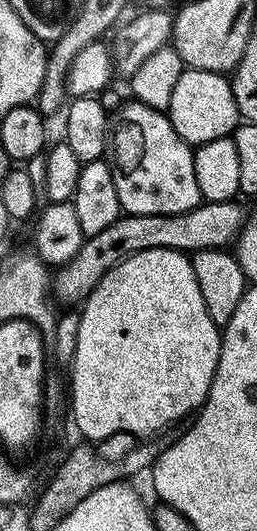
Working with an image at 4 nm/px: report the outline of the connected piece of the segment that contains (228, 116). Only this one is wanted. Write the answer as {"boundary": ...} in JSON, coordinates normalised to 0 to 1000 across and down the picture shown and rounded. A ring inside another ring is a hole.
{"boundary":[[[724,128],[700,139],[700,154],[685,154],[654,217],[685,252],[743,275],[895,256],[934,232],[907,156],[856,136]]]}

